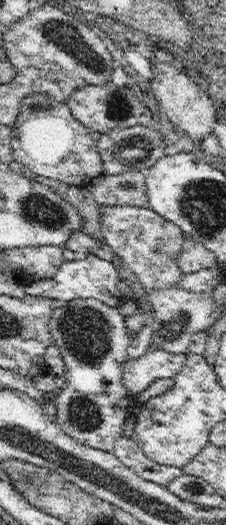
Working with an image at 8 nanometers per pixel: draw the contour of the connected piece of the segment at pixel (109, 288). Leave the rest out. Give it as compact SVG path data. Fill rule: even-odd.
M90 254L76 260L64 261L60 272L52 279L46 279L35 283L24 284L24 291L28 298L38 298L41 301L50 301L53 305L64 304L76 298L96 298L107 306L117 308L126 303L129 299L124 297L118 288L120 272L116 266Z

